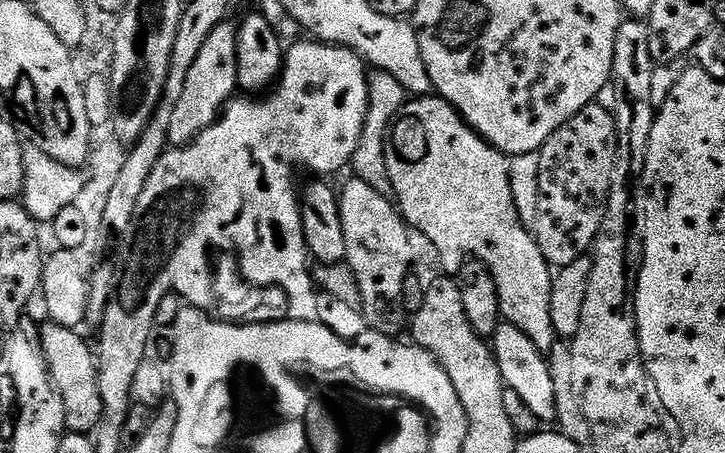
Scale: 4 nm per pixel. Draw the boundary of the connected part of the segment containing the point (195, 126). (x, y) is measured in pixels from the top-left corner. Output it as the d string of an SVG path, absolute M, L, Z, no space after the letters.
M225 22L220 25L205 40L200 47L196 61L187 69L185 89L175 107L168 132L168 144L172 146L187 146L211 128L220 119L226 105L237 95L238 66L236 65L237 25Z

